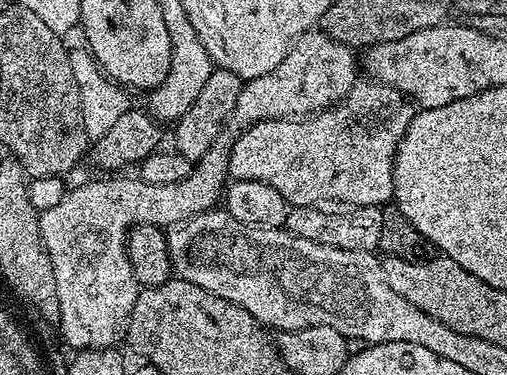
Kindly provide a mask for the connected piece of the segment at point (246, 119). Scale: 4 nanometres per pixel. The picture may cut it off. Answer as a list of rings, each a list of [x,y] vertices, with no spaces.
[[[307,32],[298,41],[293,42],[287,51],[287,59],[283,59],[283,63],[279,63],[275,71],[267,71],[267,75],[259,75],[242,84],[235,111],[229,116],[228,131],[222,132],[211,151],[207,151],[207,155],[196,161],[187,179],[179,179],[179,183],[152,185],[142,181],[137,175],[113,175],[110,176],[113,177],[110,181],[89,181],[78,189],[70,188],[65,197],[55,203],[55,207],[40,210],[41,238],[47,247],[47,255],[51,255],[51,267],[55,271],[55,287],[59,295],[59,328],[61,337],[70,345],[70,350],[112,349],[118,344],[117,340],[125,337],[125,329],[133,316],[139,292],[137,280],[131,271],[128,246],[129,234],[135,226],[172,227],[186,221],[188,217],[206,213],[208,209],[214,208],[222,200],[230,180],[229,146],[233,144],[234,135],[246,129],[248,125],[260,121],[300,119],[336,105],[349,94],[351,87],[359,80],[359,61],[353,56],[355,53],[350,46],[331,39],[326,33]]]

